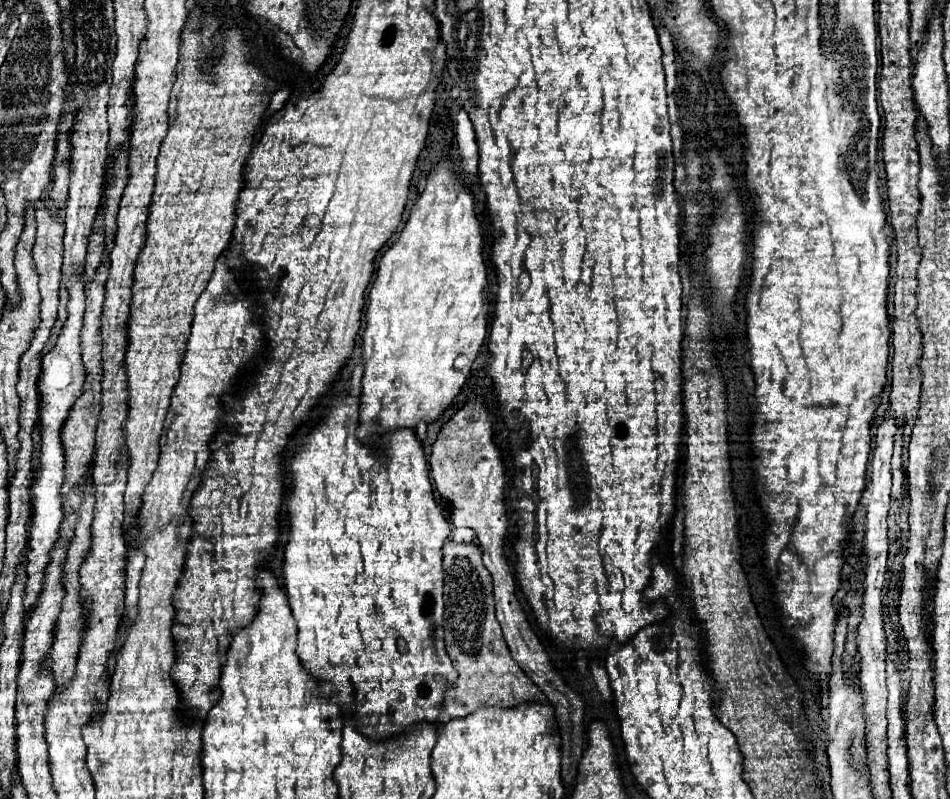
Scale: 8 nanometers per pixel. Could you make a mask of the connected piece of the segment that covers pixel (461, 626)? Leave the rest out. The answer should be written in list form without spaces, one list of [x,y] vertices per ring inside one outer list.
[[[447,539],[443,545],[445,569],[445,643],[447,653],[459,677],[447,687],[443,713],[447,717],[469,715],[477,707],[513,707],[523,701],[547,701],[541,689],[521,671],[503,639],[499,621],[495,619],[491,573],[483,567],[481,549],[475,543],[455,543]]]

